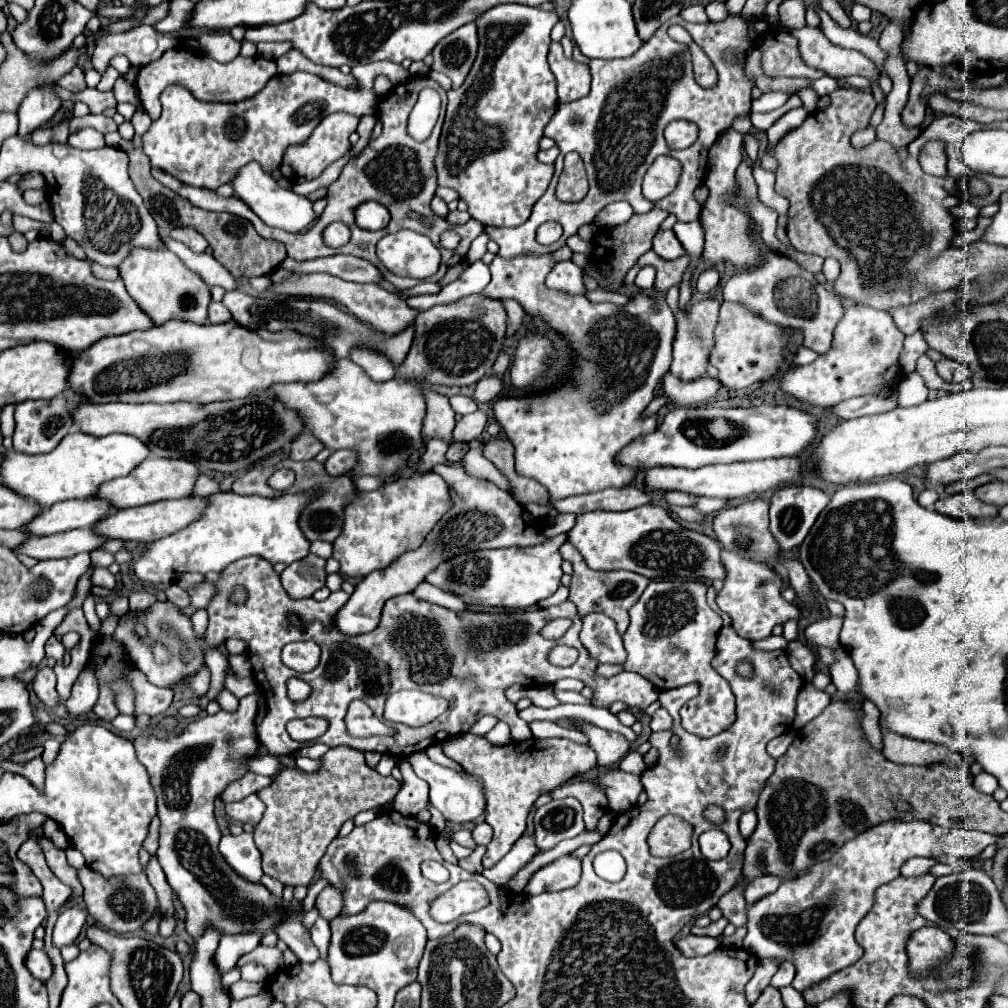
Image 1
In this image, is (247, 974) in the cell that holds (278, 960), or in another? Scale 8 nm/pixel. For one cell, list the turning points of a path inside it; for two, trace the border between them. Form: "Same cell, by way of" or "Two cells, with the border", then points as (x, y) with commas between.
Two cells, with the border (241, 968), (244, 965), (246, 965), (246, 963), (249, 962), (261, 963), (264, 964), (264, 967), (266, 967), (266, 969), (268, 970), (270, 977)

